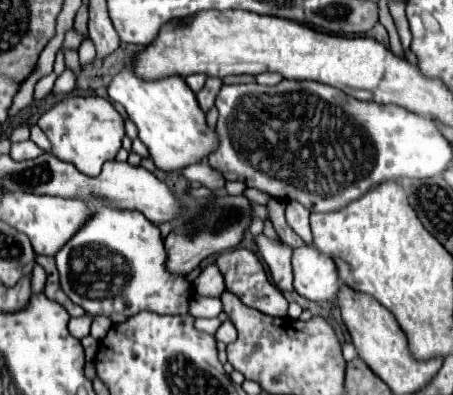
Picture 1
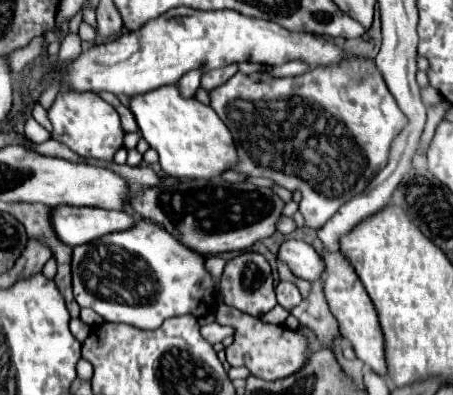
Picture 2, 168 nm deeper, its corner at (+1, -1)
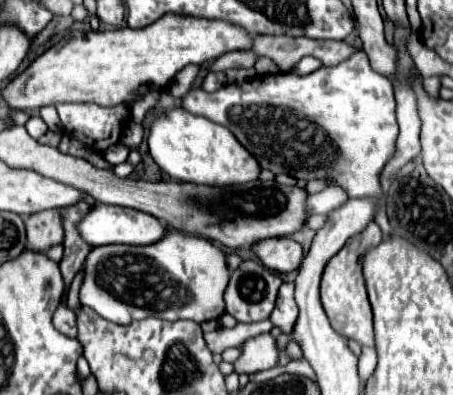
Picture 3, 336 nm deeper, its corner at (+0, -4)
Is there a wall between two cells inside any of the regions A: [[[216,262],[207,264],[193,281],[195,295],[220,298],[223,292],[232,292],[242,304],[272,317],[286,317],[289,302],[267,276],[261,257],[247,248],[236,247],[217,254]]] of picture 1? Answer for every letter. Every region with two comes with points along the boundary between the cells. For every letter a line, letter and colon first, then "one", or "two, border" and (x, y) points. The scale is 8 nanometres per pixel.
A: two, border (215, 262), (224, 280), (226, 290)

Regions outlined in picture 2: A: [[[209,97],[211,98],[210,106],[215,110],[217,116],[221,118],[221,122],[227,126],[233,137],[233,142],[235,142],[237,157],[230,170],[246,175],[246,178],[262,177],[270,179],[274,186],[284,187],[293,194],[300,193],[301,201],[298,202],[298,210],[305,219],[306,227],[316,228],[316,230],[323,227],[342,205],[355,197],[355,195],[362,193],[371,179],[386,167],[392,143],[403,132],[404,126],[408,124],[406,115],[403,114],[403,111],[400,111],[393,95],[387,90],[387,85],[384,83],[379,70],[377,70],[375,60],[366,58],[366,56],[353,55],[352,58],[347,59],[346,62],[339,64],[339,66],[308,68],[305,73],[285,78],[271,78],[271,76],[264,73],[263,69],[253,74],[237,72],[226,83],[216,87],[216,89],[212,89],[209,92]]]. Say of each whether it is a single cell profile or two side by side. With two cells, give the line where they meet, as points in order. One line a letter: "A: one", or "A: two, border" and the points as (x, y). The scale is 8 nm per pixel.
A: one

